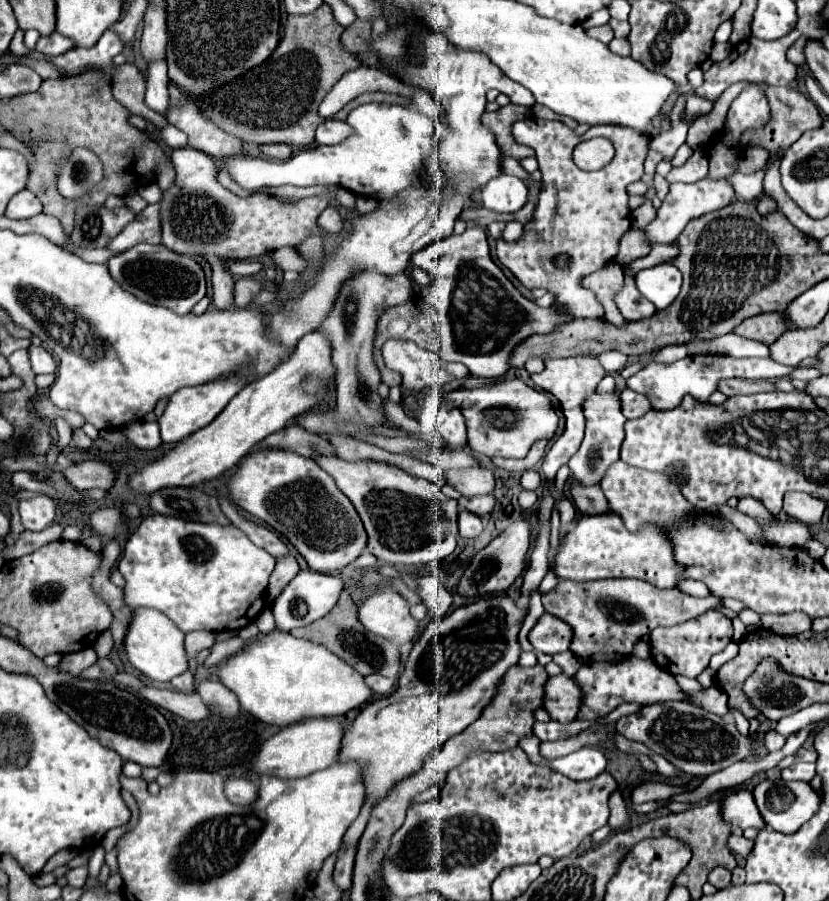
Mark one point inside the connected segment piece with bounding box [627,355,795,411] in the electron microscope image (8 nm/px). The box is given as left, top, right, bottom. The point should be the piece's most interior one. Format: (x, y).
(665, 386)

